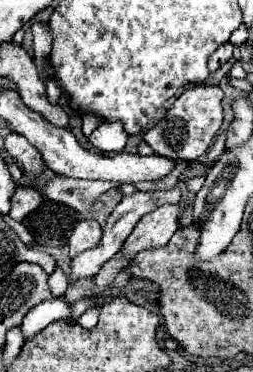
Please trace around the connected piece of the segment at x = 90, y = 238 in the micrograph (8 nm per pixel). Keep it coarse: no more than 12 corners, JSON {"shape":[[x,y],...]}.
{"shape":[[83,220],[69,238],[69,256],[97,248],[101,226]]}

